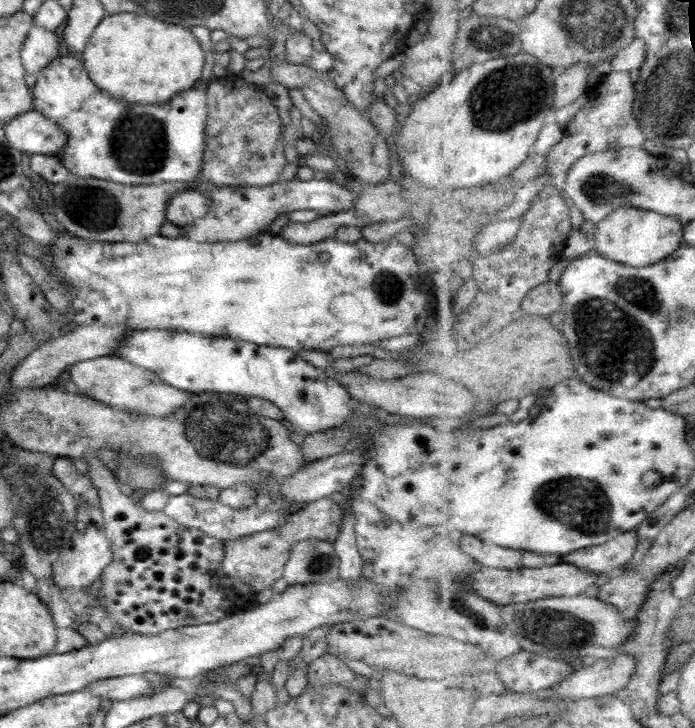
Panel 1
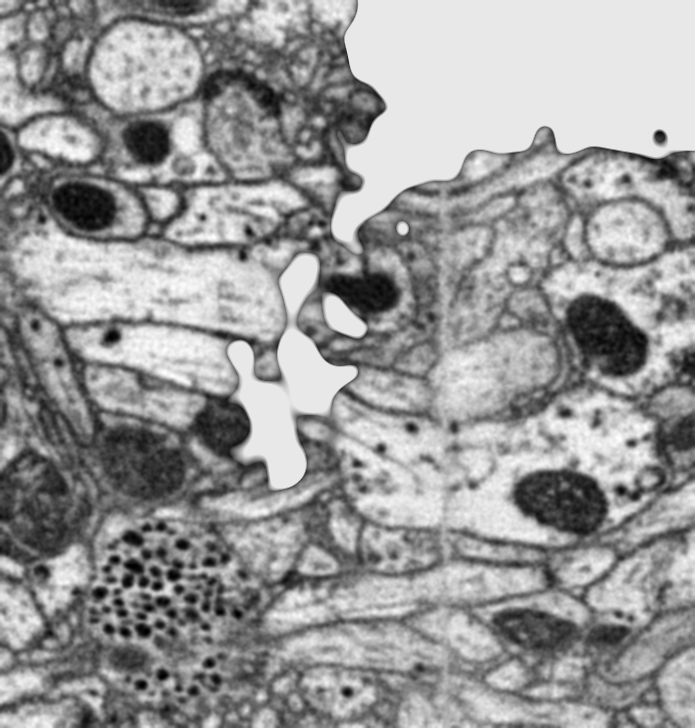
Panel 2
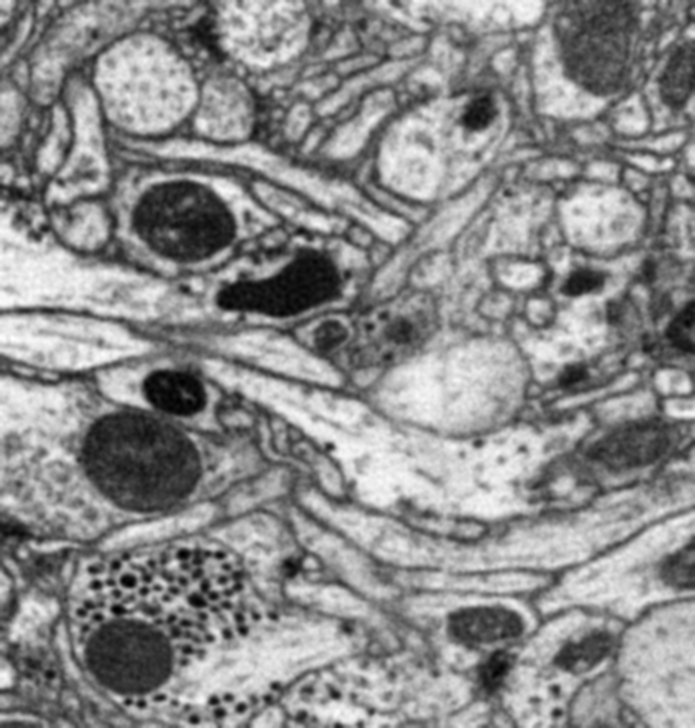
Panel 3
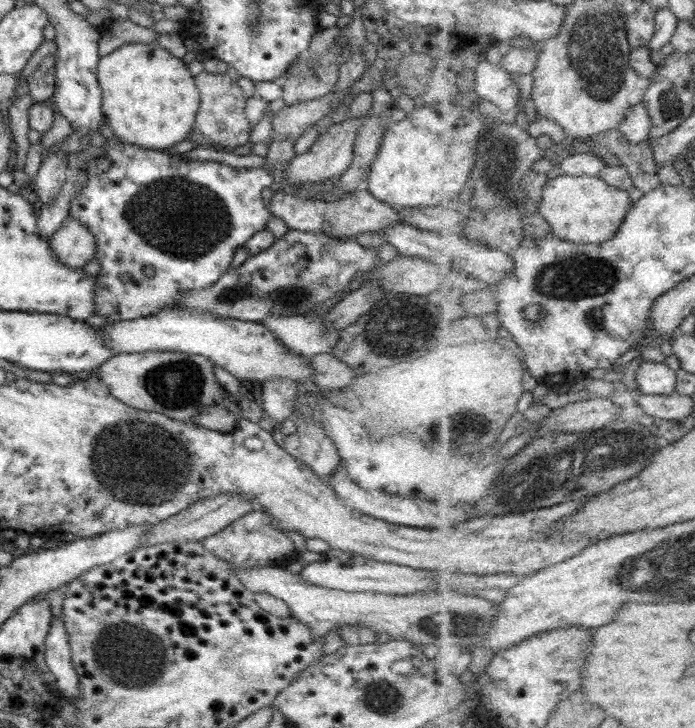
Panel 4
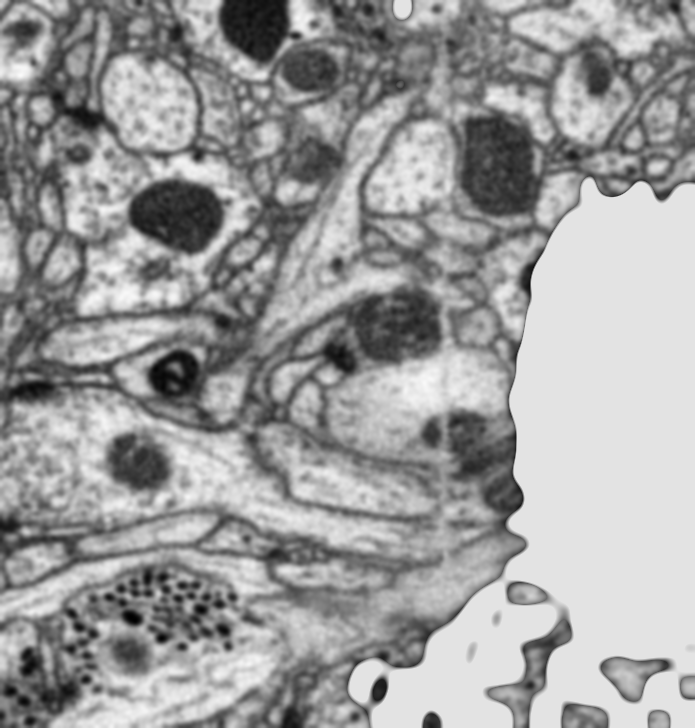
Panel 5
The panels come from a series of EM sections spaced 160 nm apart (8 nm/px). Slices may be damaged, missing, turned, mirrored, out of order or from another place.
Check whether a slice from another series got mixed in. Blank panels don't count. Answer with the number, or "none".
none

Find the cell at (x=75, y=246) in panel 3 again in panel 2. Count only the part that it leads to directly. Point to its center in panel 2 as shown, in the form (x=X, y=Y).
(x=98, y=208)

